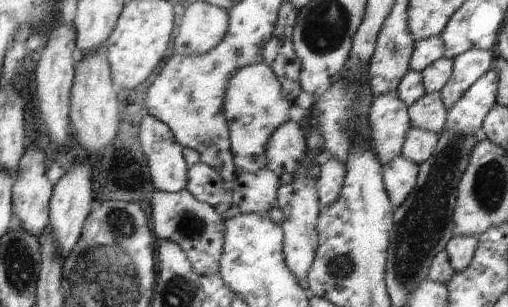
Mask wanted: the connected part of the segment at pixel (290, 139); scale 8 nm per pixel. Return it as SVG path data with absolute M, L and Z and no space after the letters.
M296 117L281 124L271 136L265 148L267 169L278 177L287 173L294 173L295 168L306 157L306 138Z

